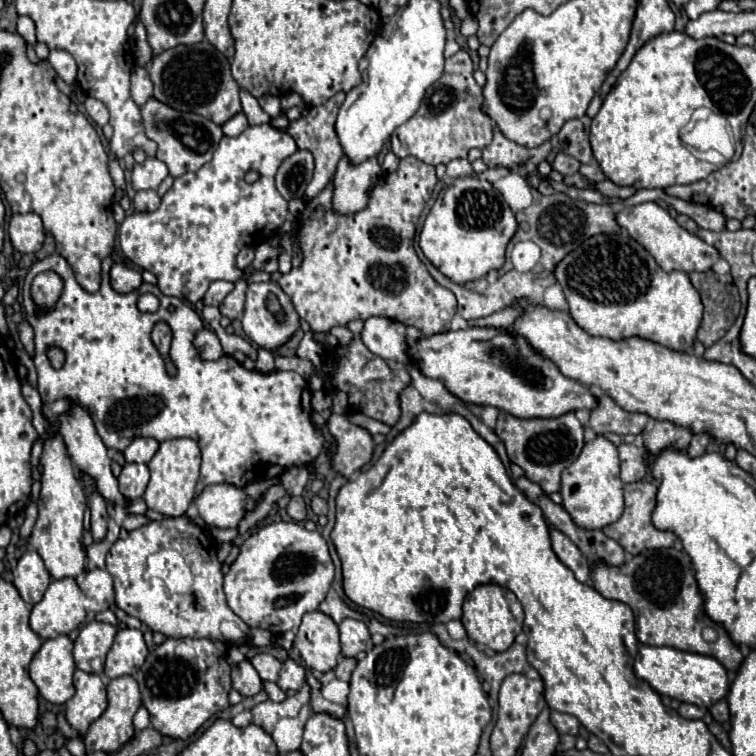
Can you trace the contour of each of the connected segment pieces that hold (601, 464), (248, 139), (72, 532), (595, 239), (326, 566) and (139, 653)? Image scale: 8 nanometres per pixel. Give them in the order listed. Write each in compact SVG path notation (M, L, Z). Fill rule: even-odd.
M596 436L594 442L586 444L572 466L562 472L562 506L572 516L574 524L584 530L602 530L614 524L624 510L622 482L620 482L620 462L616 446L604 436Z
M270 124L248 126L240 136L220 140L220 146L214 152L214 158L196 172L186 172L174 180L174 186L162 198L162 204L156 212L134 212L126 216L120 224L120 246L122 252L144 270L156 274L158 288L166 296L182 298L190 304L196 304L206 294L208 286L214 280L240 280L242 272L236 268L236 254L242 246L256 246L264 240L270 240L278 234L280 226L288 218L288 202L276 192L274 176L280 164L298 150L292 136L278 132ZM254 170L260 178L252 184L246 182L246 174Z
M60 436L48 438L44 442L44 452L40 456L44 466L42 472L42 492L38 500L38 522L30 534L30 546L42 556L50 576L54 580L76 578L86 570L86 550L82 544L84 538L84 510L86 510L86 494L74 476L74 466L66 454L66 446Z
M598 234L588 238L556 266L554 274L566 294L574 322L588 334L610 340L640 336L676 352L688 352L694 346L696 328L700 328L700 312L704 312L704 306L700 304L700 296L696 296L696 288L692 288L688 274L664 272L646 252L646 248L642 248L628 234Z
M276 522L260 528L240 546L238 558L230 566L230 572L224 576L224 592L232 612L238 614L250 628L266 628L274 634L282 634L288 630L298 630L302 616L306 612L318 610L320 602L330 590L332 580L334 564L322 534L318 530L308 532L298 522Z
M134 628L118 630L116 640L106 656L104 674L108 678L134 674L144 664L146 656L148 656L148 648L140 630Z

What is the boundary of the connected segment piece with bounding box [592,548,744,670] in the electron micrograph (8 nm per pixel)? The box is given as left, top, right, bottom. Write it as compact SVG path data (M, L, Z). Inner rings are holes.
M662 548L652 552L642 552L630 558L624 566L608 568L606 564L596 564L592 568L594 588L608 600L624 602L632 608L636 618L636 636L642 644L650 646L672 646L676 650L698 652L716 658L724 668L740 668L744 656L738 646L734 646L720 624L714 624L702 610L702 596L698 592L694 572L686 564L686 558L676 548ZM712 626L718 630L718 640L714 644L702 638L702 630Z

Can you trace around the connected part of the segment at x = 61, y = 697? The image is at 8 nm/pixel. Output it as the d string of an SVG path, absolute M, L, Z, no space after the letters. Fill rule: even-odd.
M58 636L44 640L42 648L32 658L30 678L36 684L40 696L50 704L62 706L76 692L72 680L76 670L72 648L74 644L68 636Z

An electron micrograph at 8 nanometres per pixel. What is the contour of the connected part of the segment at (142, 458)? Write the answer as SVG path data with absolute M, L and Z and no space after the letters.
M134 438L132 444L124 450L126 462L136 462L136 464L148 464L152 456L158 452L160 442L154 438Z

